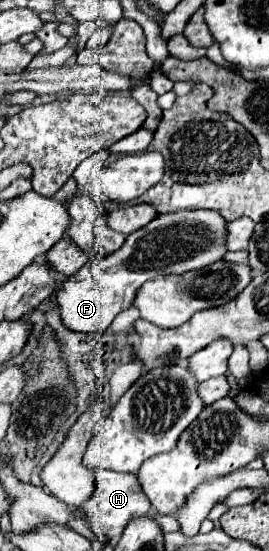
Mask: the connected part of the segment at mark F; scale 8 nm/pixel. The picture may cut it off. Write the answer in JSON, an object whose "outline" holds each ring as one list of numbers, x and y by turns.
{"outline":[[198,209,158,215,144,229,128,235,126,243,118,251,86,263,78,273,62,283,56,293,60,319,70,331,104,333,114,317,132,305,136,291,146,281,168,273,186,273,212,265,226,253,224,243,226,221,220,213]]}

